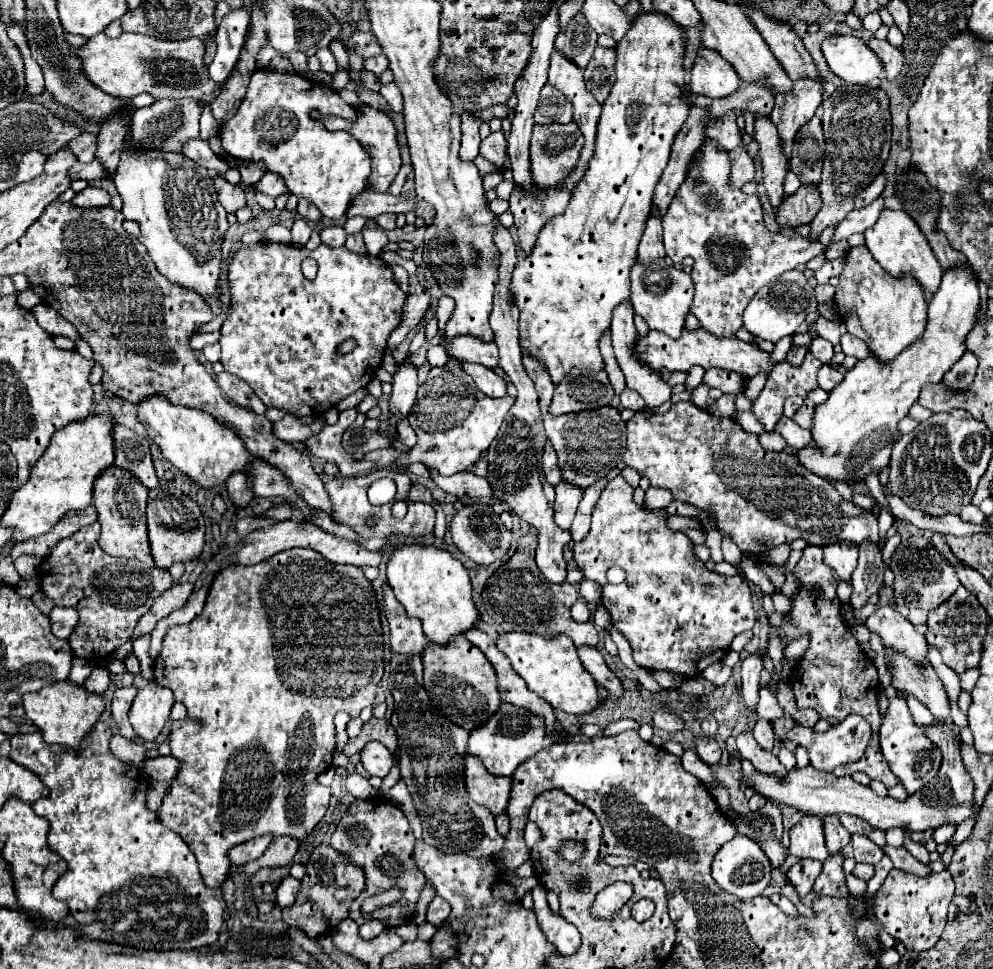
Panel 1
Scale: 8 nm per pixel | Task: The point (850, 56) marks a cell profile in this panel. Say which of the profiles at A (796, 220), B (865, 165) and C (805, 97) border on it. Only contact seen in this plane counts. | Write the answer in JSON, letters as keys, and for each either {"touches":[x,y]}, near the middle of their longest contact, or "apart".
{"A":"apart","B":{"touches":[855,83]},"C":"apart"}

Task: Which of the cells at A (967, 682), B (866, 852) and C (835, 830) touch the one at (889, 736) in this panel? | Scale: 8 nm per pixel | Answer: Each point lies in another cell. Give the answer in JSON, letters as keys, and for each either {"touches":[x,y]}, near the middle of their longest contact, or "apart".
{"A":"apart","B":"apart","C":"apart"}

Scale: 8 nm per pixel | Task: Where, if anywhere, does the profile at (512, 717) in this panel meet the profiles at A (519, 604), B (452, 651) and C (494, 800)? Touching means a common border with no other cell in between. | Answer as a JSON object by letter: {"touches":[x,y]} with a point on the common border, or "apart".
{"A":"apart","B":{"touches":[487,719]},"C":{"touches":[485,765]}}

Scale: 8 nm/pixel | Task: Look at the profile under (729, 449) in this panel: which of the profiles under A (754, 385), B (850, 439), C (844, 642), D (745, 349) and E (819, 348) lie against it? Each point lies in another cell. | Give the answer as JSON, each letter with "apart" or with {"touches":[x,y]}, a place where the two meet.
{"A":"apart","B":{"touches":[807,468]},"C":{"touches":[815,544]},"D":"apart","E":"apart"}

